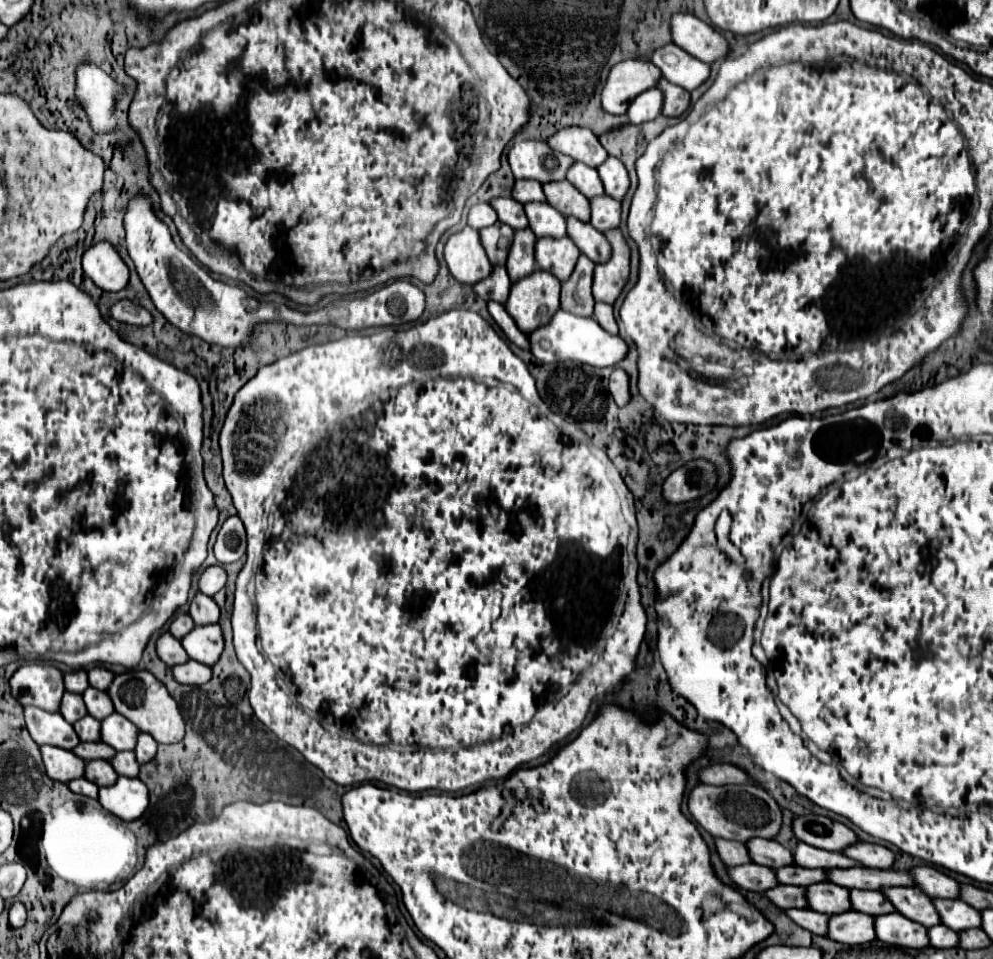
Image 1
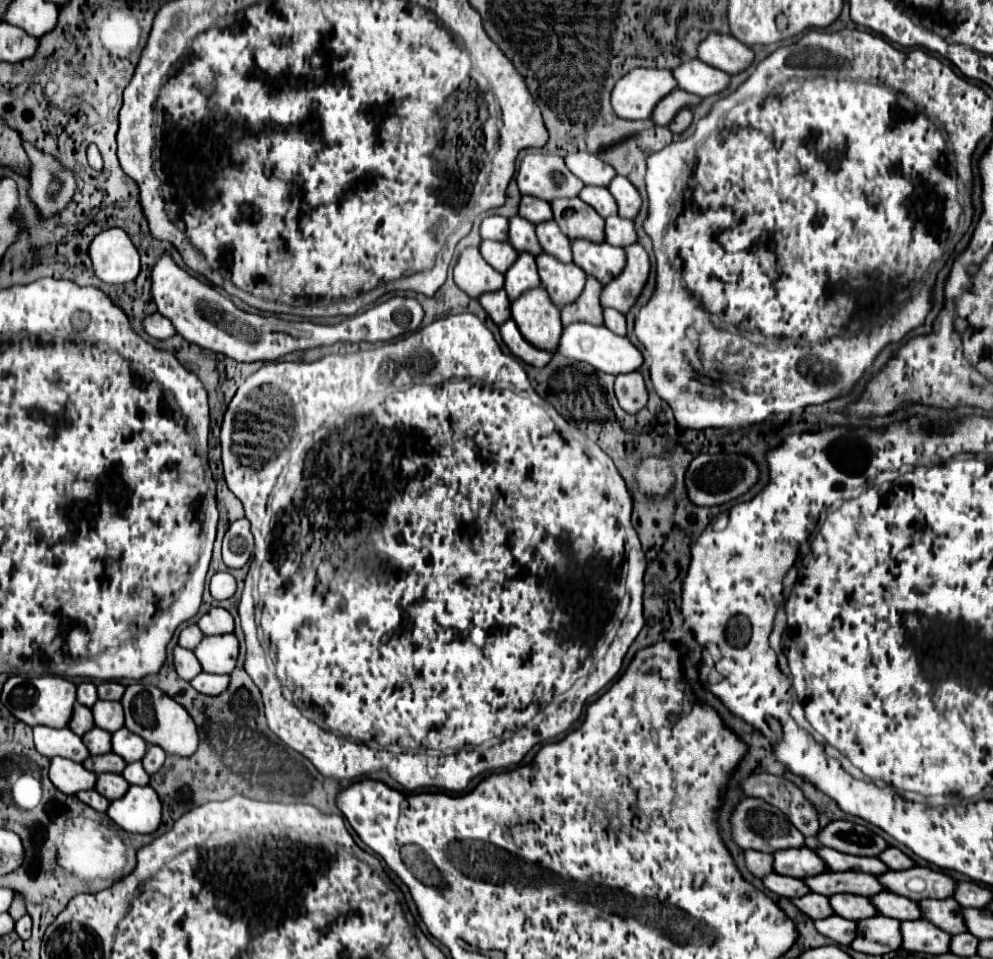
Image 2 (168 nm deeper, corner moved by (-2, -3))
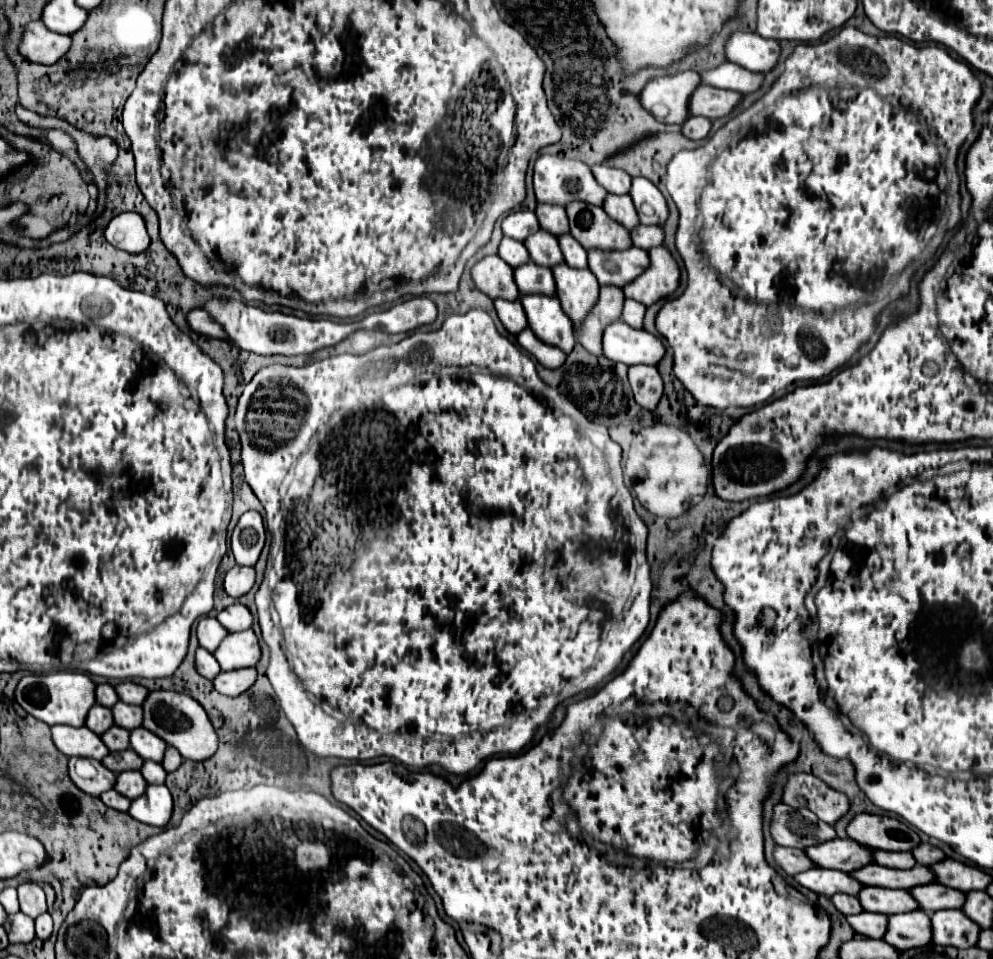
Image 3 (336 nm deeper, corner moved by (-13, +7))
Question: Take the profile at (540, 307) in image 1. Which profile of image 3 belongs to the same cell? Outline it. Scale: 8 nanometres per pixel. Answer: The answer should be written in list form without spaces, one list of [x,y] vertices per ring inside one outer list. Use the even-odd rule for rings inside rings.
[[[528,294],[520,298],[524,312],[528,316],[530,330],[546,344],[562,348],[562,352],[570,354],[576,340],[572,324],[568,316],[562,314],[556,296],[542,296],[542,294]]]

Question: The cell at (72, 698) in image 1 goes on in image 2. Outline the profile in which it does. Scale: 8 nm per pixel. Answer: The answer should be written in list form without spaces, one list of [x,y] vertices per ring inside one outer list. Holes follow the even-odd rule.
[[[75,704],[73,708],[73,716],[69,720],[69,728],[75,730],[75,734],[83,736],[89,728],[93,726],[93,714],[87,706],[81,706],[81,704]]]

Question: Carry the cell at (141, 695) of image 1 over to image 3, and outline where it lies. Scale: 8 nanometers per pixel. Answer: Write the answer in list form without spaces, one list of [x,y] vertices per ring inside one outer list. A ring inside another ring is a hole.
[[[160,690],[150,692],[142,708],[144,708],[144,726],[156,736],[160,736],[168,746],[174,746],[186,760],[204,762],[212,758],[214,752],[218,750],[218,736],[214,732],[214,726],[210,724],[204,708],[194,698],[180,692]]]

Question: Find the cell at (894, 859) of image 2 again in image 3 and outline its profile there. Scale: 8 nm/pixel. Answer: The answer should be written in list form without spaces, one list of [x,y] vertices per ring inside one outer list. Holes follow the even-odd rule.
[[[920,844],[918,848],[914,848],[914,858],[918,864],[924,864],[924,866],[932,866],[932,864],[938,864],[942,862],[946,856],[940,848],[932,846],[932,844]]]

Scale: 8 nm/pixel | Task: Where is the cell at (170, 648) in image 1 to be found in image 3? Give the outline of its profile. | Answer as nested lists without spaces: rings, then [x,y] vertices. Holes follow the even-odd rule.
[[[204,648],[196,650],[196,668],[208,680],[214,680],[214,676],[218,676],[218,672],[220,672],[220,666],[218,666],[216,658]]]

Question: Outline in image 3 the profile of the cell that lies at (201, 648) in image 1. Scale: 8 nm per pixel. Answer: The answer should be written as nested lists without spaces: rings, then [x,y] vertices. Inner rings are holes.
[[[244,630],[236,634],[228,634],[226,640],[214,652],[220,668],[224,672],[238,668],[254,668],[262,656],[258,638],[254,630]]]

